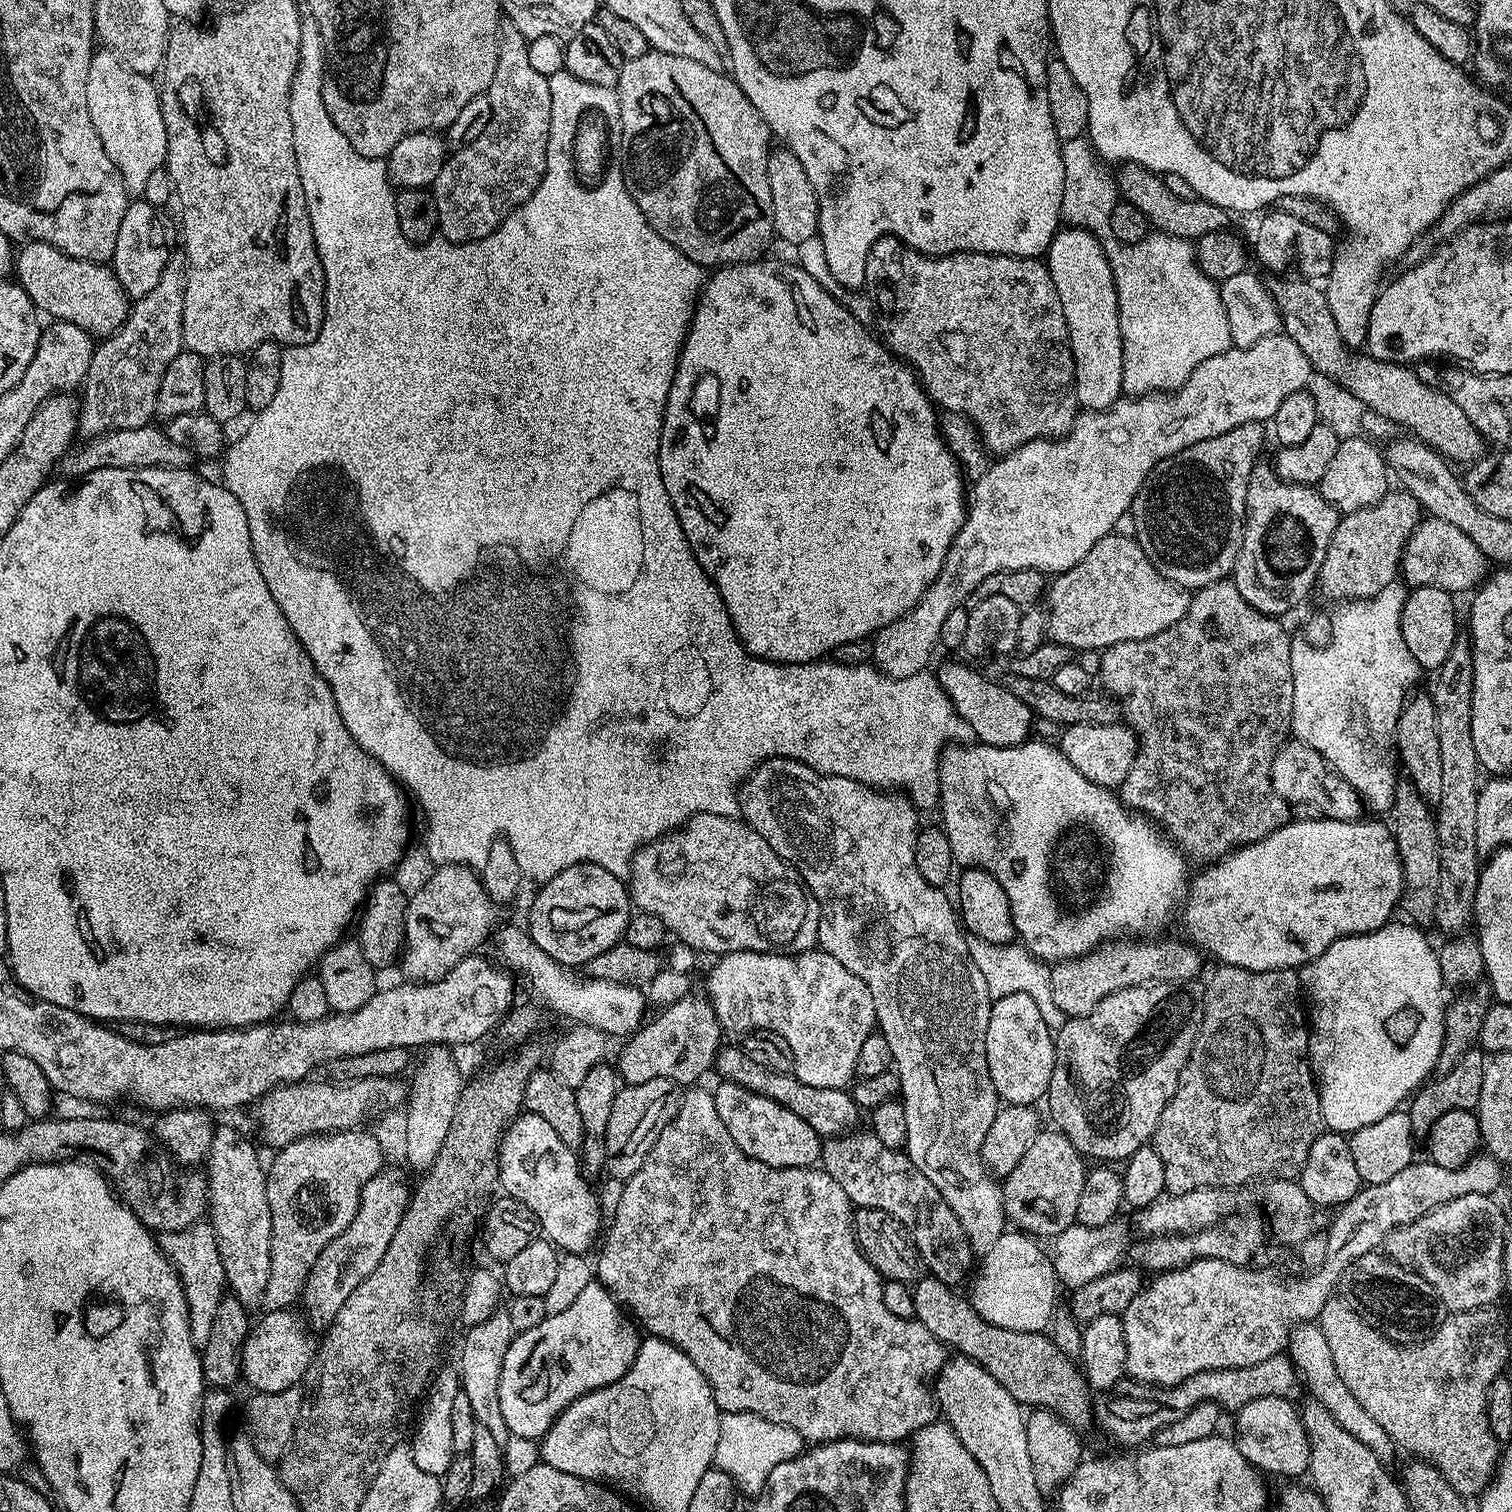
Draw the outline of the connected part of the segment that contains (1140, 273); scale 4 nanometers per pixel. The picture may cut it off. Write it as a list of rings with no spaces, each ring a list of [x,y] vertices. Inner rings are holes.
[[[1087,139],[1063,141],[1060,153],[1062,170],[1066,170],[1060,215],[1069,225],[1087,228],[1101,241],[1110,262],[1122,326],[1123,395],[1139,398],[1157,390],[1180,388],[1206,358],[1233,347],[1219,283],[1198,266],[1193,241],[1159,230],[1149,231],[1142,242],[1122,244],[1115,240],[1108,215],[1096,216],[1096,212],[1103,213],[1114,203],[1113,177],[1111,180],[1099,168]]]

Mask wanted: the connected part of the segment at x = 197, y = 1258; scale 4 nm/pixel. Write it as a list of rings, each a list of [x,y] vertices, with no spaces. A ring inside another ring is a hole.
[[[201,1222],[181,1232],[166,1232],[158,1240],[160,1251],[172,1262],[186,1294],[188,1303],[188,1321],[190,1334],[197,1349],[204,1349],[210,1342],[210,1328],[214,1326],[214,1316],[218,1314],[218,1306],[226,1295],[224,1263],[218,1254],[216,1233],[207,1223]]]

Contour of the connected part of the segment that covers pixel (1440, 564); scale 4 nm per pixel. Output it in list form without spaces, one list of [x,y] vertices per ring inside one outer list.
[[[1428,516],[1421,519],[1414,534],[1410,534],[1399,571],[1409,589],[1434,586],[1453,594],[1471,593],[1489,575],[1490,561],[1478,546],[1474,546],[1474,542],[1470,542],[1470,538],[1466,538],[1466,534],[1462,534],[1462,530],[1458,530],[1458,526],[1442,522],[1442,518]]]

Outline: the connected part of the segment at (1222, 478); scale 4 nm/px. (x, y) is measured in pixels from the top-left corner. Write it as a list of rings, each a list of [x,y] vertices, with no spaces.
[[[1263,423],[1243,424],[1242,426],[1234,426],[1234,430],[1226,430],[1226,434],[1218,434],[1218,438],[1206,438],[1202,442],[1198,442],[1194,446],[1190,446],[1186,450],[1182,450],[1178,454],[1174,454],[1170,458],[1160,460],[1154,466],[1154,470],[1146,478],[1146,482],[1138,490],[1138,494],[1134,498],[1130,512],[1134,516],[1137,534],[1135,540],[1140,543],[1142,550],[1146,554],[1146,558],[1150,558],[1150,562],[1164,576],[1165,580],[1174,582],[1180,588],[1185,590],[1195,590],[1204,588],[1208,584],[1213,584],[1219,580],[1231,577],[1232,568],[1236,564],[1238,558],[1238,550],[1244,541],[1244,515],[1246,514],[1246,486],[1248,479],[1252,473],[1252,467],[1258,462],[1256,456],[1260,452],[1260,443],[1264,440]]]

